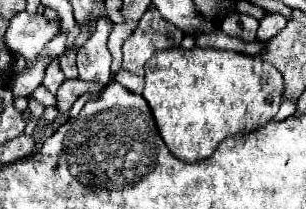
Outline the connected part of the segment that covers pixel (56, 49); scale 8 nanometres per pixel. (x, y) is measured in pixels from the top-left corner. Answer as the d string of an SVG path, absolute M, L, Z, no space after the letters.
M61 32L59 36L55 36L47 46L45 46L45 50L35 58L35 60L41 60L41 58L45 58L45 56L61 56L63 52L65 52L65 42L67 42L67 32Z

